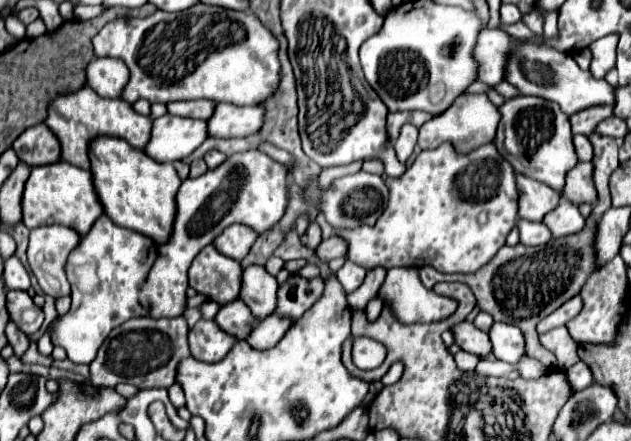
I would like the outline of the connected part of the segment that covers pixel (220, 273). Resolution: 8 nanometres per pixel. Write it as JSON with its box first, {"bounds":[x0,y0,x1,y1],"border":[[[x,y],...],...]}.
{"bounds":[190,245,240,305],"border":[[[214,245],[204,247],[190,267],[190,287],[222,305],[240,297],[240,279],[240,263],[220,255]]]}

